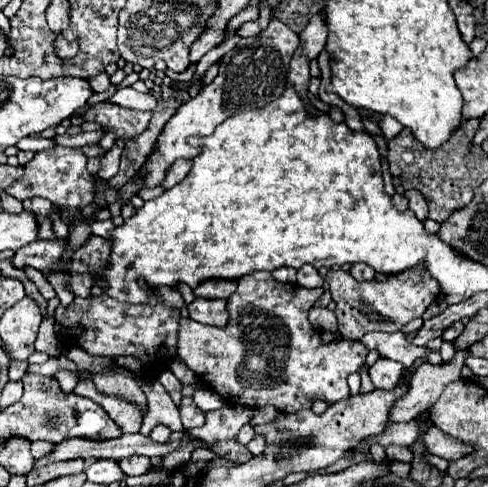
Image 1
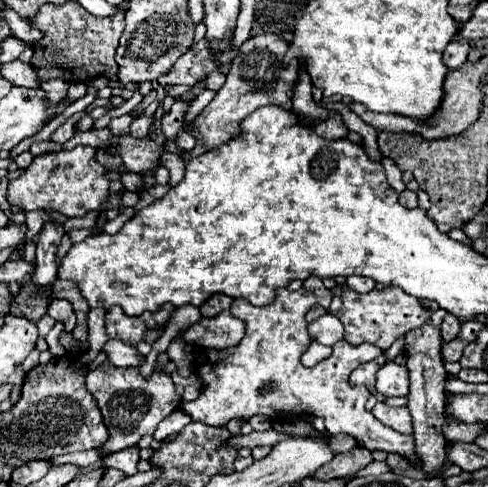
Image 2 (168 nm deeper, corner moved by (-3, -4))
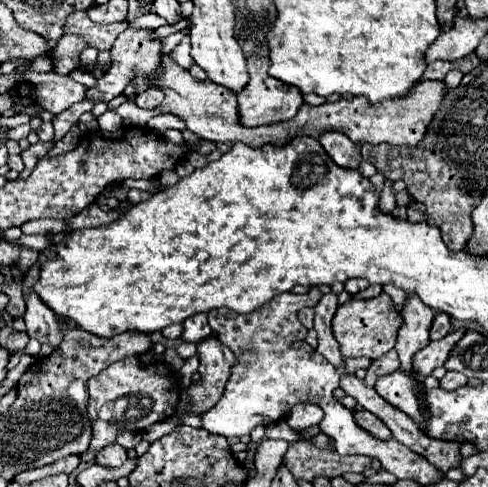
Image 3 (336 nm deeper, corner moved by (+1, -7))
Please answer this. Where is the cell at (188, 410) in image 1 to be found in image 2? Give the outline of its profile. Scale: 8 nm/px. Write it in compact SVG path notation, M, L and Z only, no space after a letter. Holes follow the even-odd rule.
M286 288L278 290L278 298L268 304L268 306L252 306L248 304L248 300L236 298L230 306L230 310L240 310L240 320L246 322L246 336L242 338L242 342L234 348L228 350L198 350L198 358L194 360L194 372L202 376L202 390L200 396L193 401L182 403L180 406L192 420L204 422L208 426L226 426L230 420L240 418L240 420L248 420L254 414L264 414L270 422L288 422L292 418L298 416L320 416L326 424L326 432L328 434L348 434L356 440L356 444L360 448L368 448L370 452L374 450L384 450L388 454L398 454L402 458L406 458L412 464L420 464L418 454L414 450L414 438L412 436L404 436L400 432L394 432L392 428L386 428L382 422L378 422L370 412L366 412L364 404L370 396L370 392L362 386L350 386L348 376L364 362L374 360L376 356L382 354L380 348L376 348L374 344L362 344L362 346L350 346L348 342L338 342L334 344L332 354L318 362L312 368L302 366L300 356L306 352L306 348L310 346L310 334L308 334L308 322L306 322L306 312L316 304L316 296L310 290L296 290L296 292L288 292Z

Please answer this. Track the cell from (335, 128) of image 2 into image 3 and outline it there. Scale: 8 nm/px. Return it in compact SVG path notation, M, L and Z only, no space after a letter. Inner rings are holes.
M320 135L318 141L334 159L334 163L338 163L340 167L358 169L358 163L362 161L360 147L354 145L346 135Z

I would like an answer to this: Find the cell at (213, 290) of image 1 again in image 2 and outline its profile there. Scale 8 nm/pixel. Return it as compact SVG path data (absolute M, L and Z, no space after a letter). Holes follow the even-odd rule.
M216 294L216 296L212 296L210 300L206 300L206 304L202 304L200 314L202 314L202 318L214 318L214 316L218 316L220 312L228 310L228 308L230 308L230 304L232 304L230 296Z

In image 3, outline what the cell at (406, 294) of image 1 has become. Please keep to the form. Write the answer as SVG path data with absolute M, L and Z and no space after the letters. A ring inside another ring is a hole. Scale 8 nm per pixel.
M380 293L374 299L350 299L338 307L332 319L332 331L340 343L340 353L344 357L366 355L370 359L378 359L386 351L394 349L400 327L402 327L402 315L388 293Z

